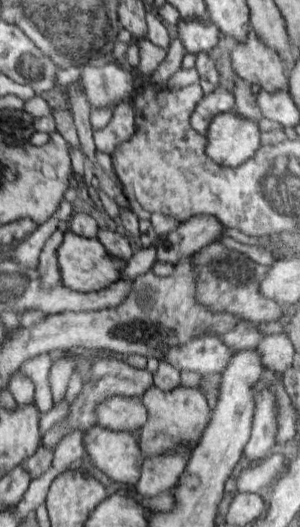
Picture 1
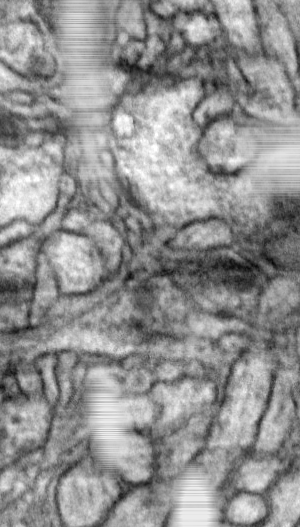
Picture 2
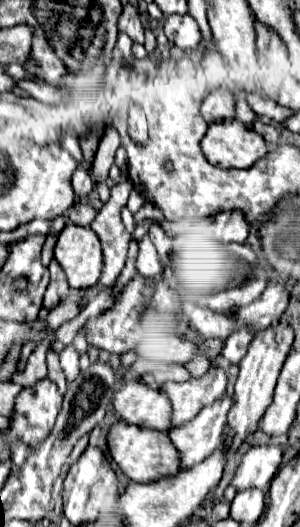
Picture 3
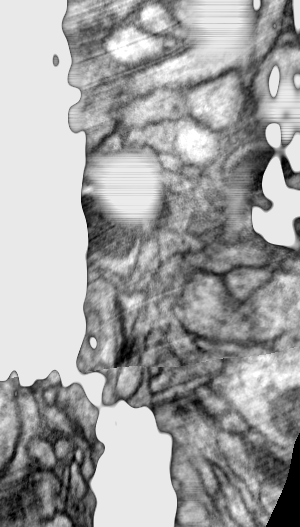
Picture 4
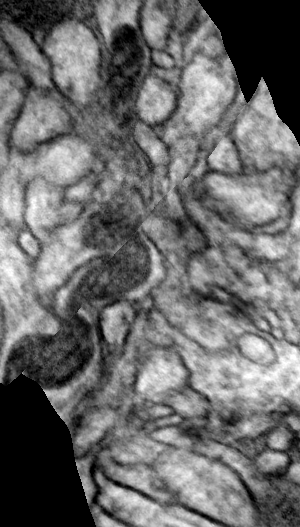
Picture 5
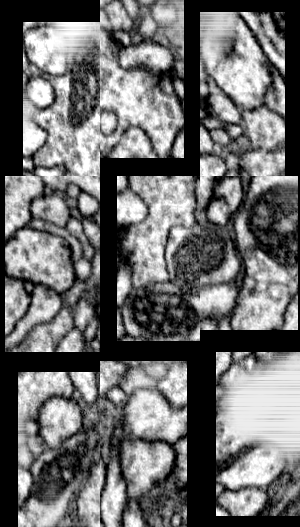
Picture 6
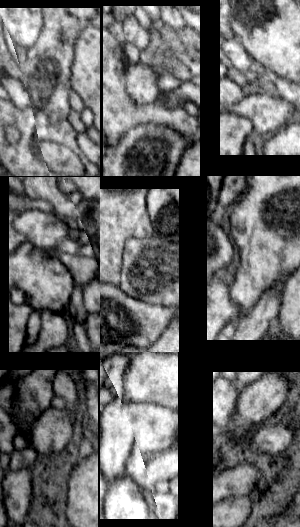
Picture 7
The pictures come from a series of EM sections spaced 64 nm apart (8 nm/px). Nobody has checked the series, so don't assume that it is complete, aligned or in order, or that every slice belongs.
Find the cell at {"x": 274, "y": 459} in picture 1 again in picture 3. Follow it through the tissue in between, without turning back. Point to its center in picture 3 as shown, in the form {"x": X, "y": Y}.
{"x": 257, "y": 467}

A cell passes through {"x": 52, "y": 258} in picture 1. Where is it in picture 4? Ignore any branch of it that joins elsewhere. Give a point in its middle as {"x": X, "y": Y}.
{"x": 244, "y": 279}

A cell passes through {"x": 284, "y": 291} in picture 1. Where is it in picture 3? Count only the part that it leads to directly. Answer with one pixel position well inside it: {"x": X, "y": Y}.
{"x": 277, "y": 300}

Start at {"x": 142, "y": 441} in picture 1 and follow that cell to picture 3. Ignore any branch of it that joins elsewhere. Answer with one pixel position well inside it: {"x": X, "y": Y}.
{"x": 189, "y": 398}

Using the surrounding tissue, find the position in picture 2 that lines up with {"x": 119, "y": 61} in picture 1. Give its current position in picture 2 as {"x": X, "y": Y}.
{"x": 118, "y": 63}

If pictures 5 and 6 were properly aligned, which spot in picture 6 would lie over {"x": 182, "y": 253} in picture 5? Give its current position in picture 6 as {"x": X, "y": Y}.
{"x": 145, "y": 231}

